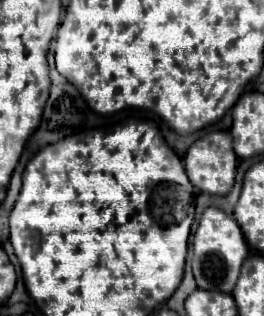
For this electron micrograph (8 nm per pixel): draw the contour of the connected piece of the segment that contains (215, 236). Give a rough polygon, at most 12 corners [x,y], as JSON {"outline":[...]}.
{"outline":[[206,208],[194,234],[198,288],[230,294],[248,254],[234,218]]}

